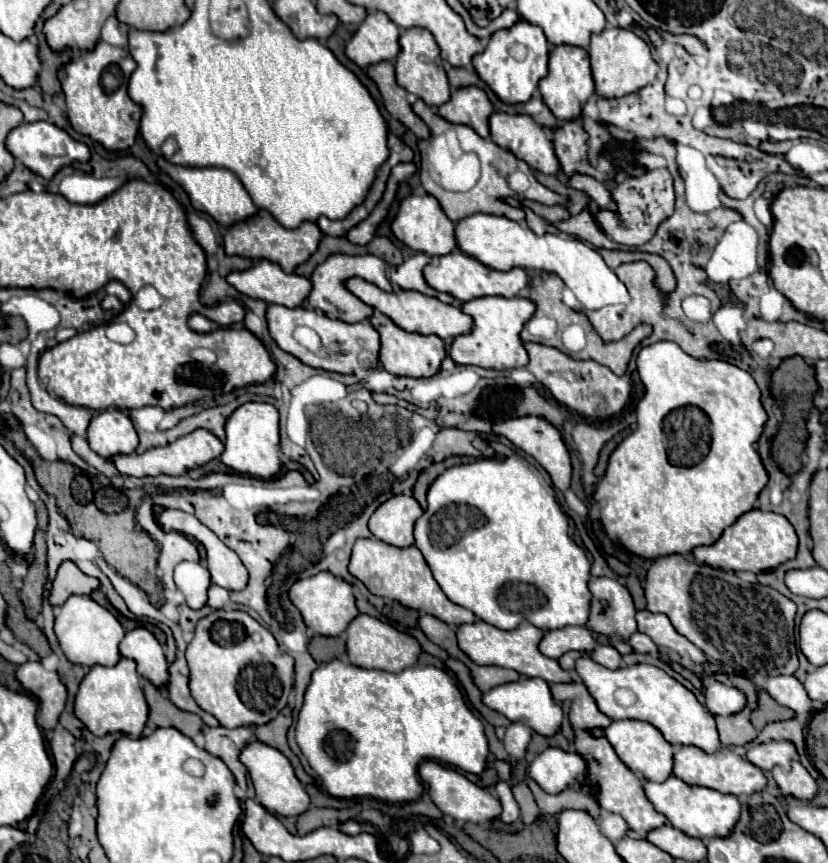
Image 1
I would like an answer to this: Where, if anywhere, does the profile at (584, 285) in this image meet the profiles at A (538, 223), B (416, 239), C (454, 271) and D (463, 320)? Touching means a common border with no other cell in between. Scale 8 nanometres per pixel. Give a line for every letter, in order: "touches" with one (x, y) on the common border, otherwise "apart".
A: touches (533, 231)
B: touches (454, 236)
C: touches (490, 266)
D: apart

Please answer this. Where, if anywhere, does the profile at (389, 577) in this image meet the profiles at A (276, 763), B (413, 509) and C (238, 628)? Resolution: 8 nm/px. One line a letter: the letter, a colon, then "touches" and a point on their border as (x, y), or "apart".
A: apart
B: touches (391, 544)
C: apart

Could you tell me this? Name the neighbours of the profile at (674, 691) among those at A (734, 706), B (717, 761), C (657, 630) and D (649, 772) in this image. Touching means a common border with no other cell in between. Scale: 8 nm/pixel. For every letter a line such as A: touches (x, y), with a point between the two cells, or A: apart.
A: touches (707, 711)
B: touches (698, 748)
C: apart
D: touches (649, 724)

